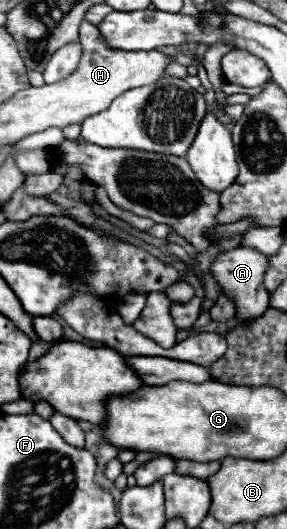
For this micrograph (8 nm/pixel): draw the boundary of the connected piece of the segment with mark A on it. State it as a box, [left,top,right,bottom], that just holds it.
[211,247,269,321]

